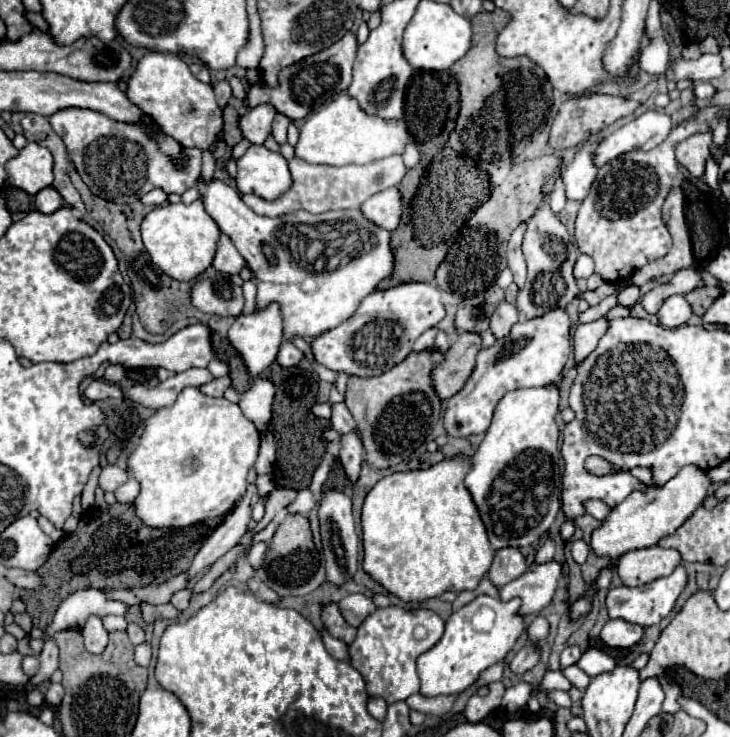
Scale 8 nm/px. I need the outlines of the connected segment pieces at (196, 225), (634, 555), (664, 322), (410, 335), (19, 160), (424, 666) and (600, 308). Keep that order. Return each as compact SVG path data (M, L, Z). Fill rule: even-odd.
M202 197L190 205L166 203L154 207L142 221L142 241L152 261L172 279L192 281L212 267L214 251L218 247L220 229L216 221L206 213Z
M654 545L654 547L624 553L618 559L616 571L624 585L638 587L670 575L680 563L682 559L676 549L664 549Z
M672 295L656 313L662 327L680 327L692 317L692 309L682 295Z
M400 283L390 289L372 291L342 325L318 335L310 351L316 363L346 375L374 377L404 361L414 347L414 341L444 317L440 289L432 283Z
M28 143L18 157L6 163L6 169L10 185L26 191L28 195L36 195L54 181L54 157L38 143Z
M478 595L468 605L460 607L450 615L446 621L446 631L442 639L426 653L418 657L418 677L420 677L420 693L434 697L434 695L450 695L450 693L462 693L468 689L484 671L486 667L504 661L504 657L512 651L518 637L524 633L524 617L520 615L520 599L502 601L500 597L490 595ZM482 609L494 611L494 621L486 621L482 627L476 623L476 615Z
M616 293L612 297L608 297L608 299L604 299L602 303L590 307L588 311L580 313L580 323L590 323L590 321L596 321L596 319L604 317L606 311L610 311L610 307L614 307L614 303L616 303Z

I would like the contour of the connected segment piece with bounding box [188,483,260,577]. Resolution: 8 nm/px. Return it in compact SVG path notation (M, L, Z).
M248 485L246 497L234 507L234 511L228 513L226 521L208 537L208 541L200 547L198 555L194 557L188 575L194 577L196 573L200 573L204 567L212 565L218 557L222 557L228 549L232 549L242 535L248 531L248 523L252 519L252 507L258 503L258 491L256 485Z

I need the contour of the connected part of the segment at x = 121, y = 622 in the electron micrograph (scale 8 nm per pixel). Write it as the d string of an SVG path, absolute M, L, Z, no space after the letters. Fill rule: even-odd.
M108 615L102 619L104 621L104 627L108 631L116 631L116 629L126 629L128 627L128 621L126 617L116 617L116 615Z

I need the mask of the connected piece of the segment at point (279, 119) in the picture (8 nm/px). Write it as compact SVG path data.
M276 115L274 117L274 123L272 123L272 137L276 139L278 145L284 145L286 143L286 129L290 125L290 119L284 117L284 115Z

